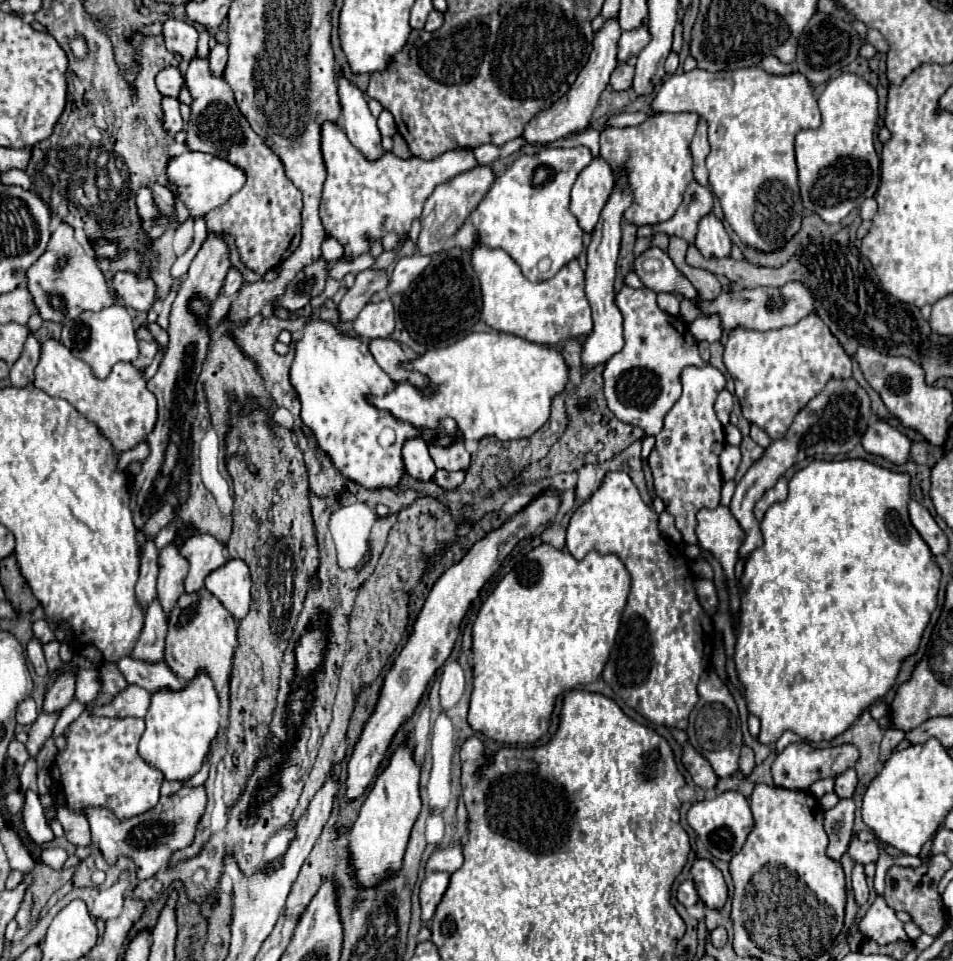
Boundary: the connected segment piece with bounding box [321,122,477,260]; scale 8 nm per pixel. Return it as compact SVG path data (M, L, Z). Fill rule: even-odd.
M325 122L321 130L321 150L327 166L321 222L325 232L343 244L345 254L351 260L369 252L369 240L365 240L367 234L377 240L383 232L409 232L411 222L421 216L423 204L437 184L449 182L457 174L477 166L471 148L449 150L441 158L429 162L415 156L411 160L401 160L393 152L385 152L377 162L367 162L349 138L345 138L345 132L333 122Z

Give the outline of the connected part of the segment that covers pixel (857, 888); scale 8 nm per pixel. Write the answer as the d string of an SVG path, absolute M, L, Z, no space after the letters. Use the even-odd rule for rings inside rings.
M855 864L855 868L853 868L853 892L855 892L855 898L857 898L859 904L867 902L869 888L867 888L867 882L865 882L863 864Z

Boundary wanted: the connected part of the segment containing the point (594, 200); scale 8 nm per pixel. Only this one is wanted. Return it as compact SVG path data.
M593 158L593 162L579 174L571 192L571 214L577 218L583 232L591 234L595 230L613 186L613 172L603 158Z

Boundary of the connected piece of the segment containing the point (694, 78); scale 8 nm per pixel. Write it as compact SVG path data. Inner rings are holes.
M741 68L735 72L723 70L717 74L705 70L691 70L685 74L673 74L655 92L651 102L651 114L663 112L695 112L707 122L711 152L707 156L709 186L717 196L723 216L741 238L743 246L755 248L759 252L781 250L801 228L803 204L799 196L797 164L795 164L795 134L805 128L817 128L821 124L821 114L817 100L811 94L811 84L803 74L773 76L765 70Z

